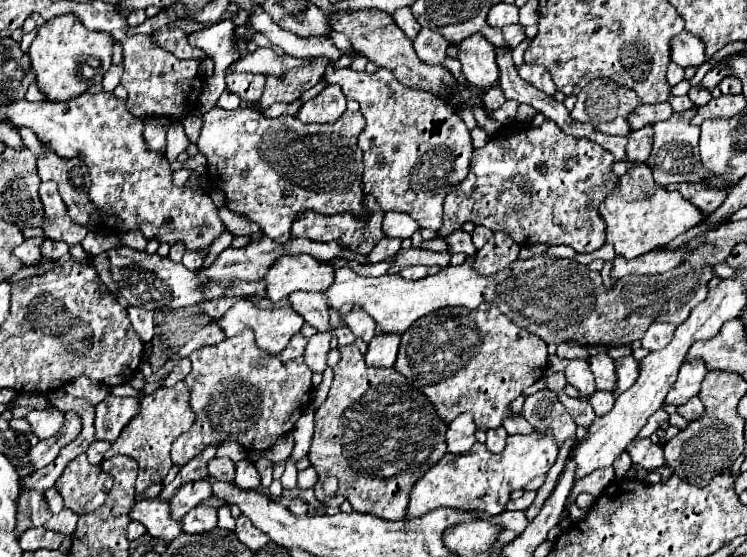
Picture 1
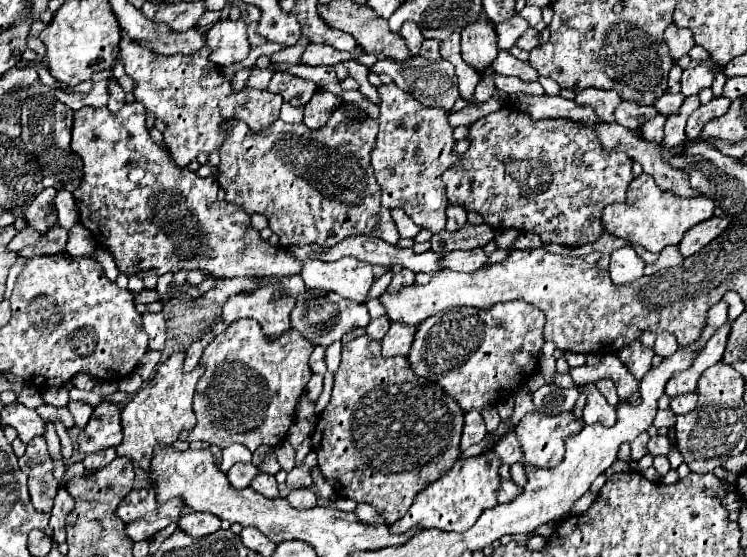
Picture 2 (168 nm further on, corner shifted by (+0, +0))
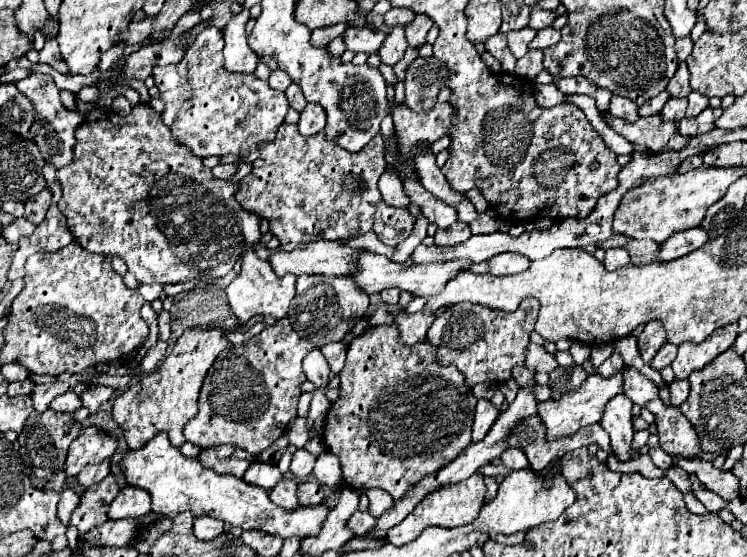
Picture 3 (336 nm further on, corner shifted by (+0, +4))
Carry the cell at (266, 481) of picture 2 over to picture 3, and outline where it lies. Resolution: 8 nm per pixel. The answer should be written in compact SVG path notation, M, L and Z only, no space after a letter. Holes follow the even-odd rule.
M282 480L278 482L272 492L270 492L270 500L278 506L282 506L284 510L296 510L300 506L298 498L296 498L296 482L294 480Z

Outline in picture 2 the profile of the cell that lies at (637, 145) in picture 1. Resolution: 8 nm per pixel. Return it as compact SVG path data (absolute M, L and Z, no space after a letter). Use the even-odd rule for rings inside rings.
M658 114L656 118L652 118L650 122L644 122L642 128L640 128L640 134L642 134L642 140L646 142L654 142L654 144L660 144L662 138L664 138L664 122L666 122L666 116Z

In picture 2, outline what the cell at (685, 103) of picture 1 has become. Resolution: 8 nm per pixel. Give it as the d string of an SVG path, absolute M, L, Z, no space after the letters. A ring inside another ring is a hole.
M664 94L662 98L658 98L656 102L654 102L654 106L656 106L656 110L660 112L660 114L664 114L664 116L670 116L670 114L674 114L680 106L682 106L682 102L684 102L684 94Z

